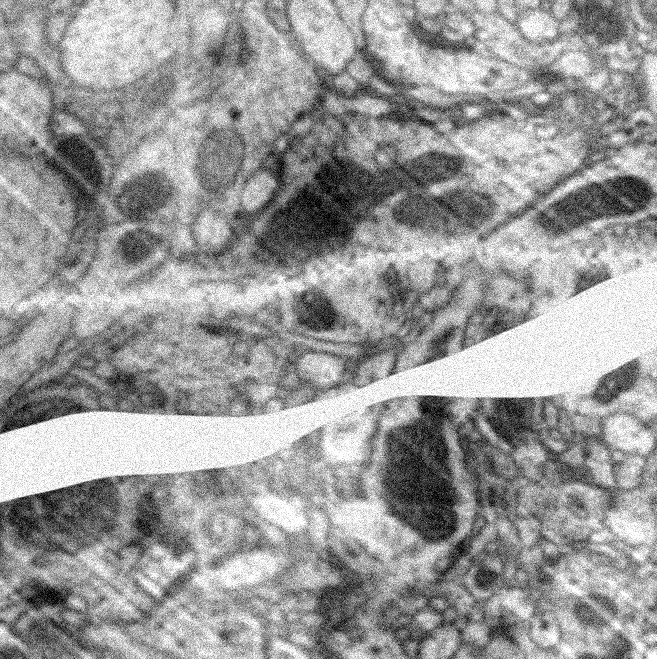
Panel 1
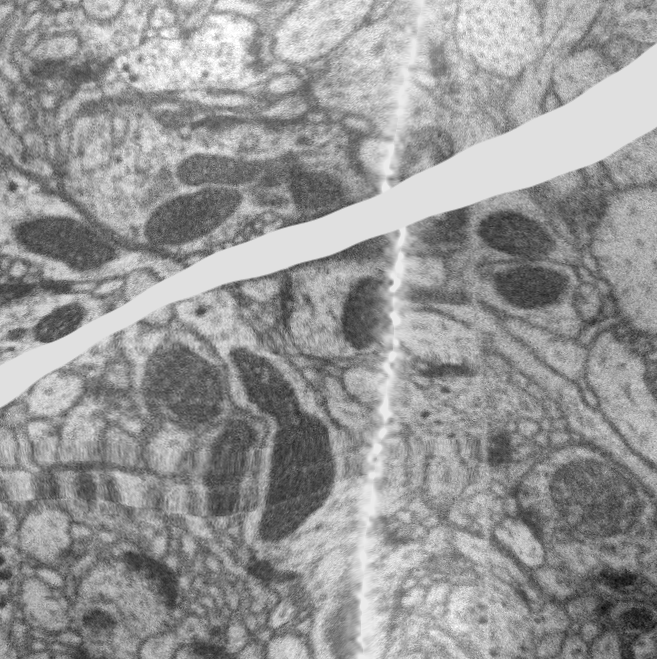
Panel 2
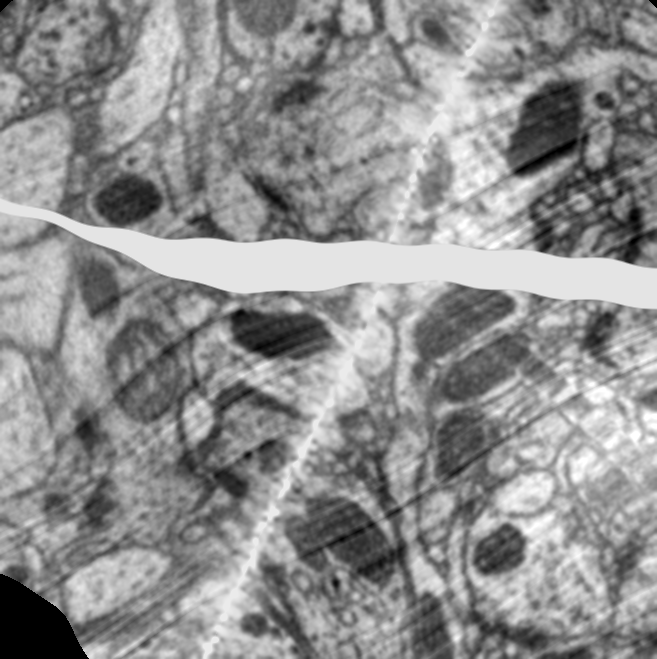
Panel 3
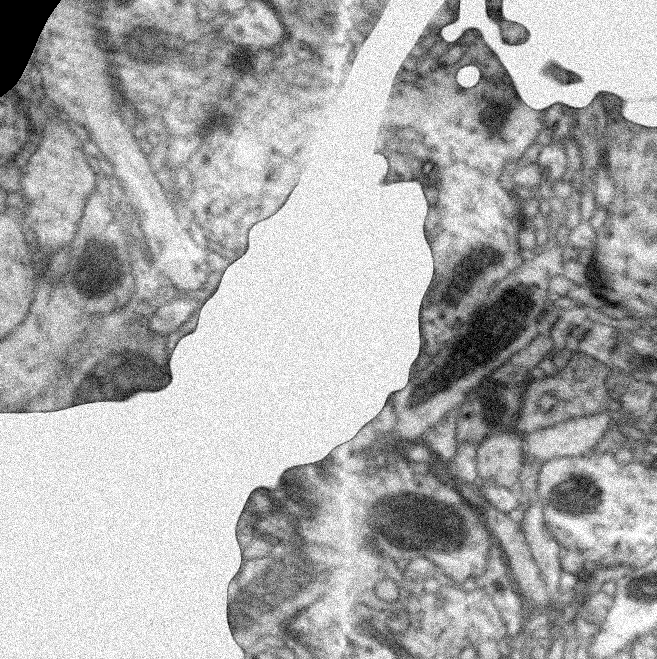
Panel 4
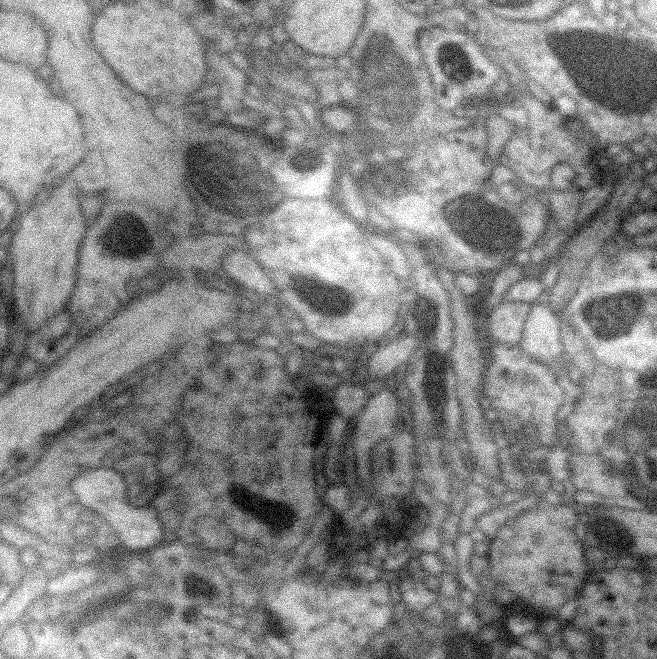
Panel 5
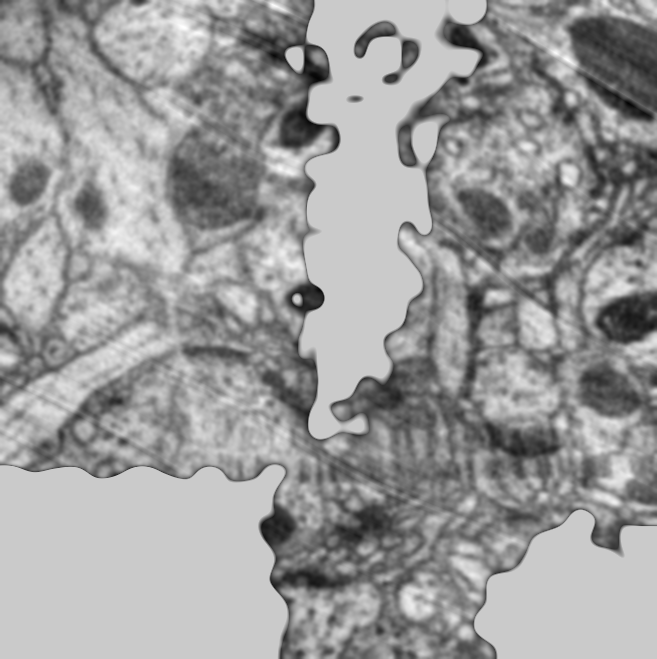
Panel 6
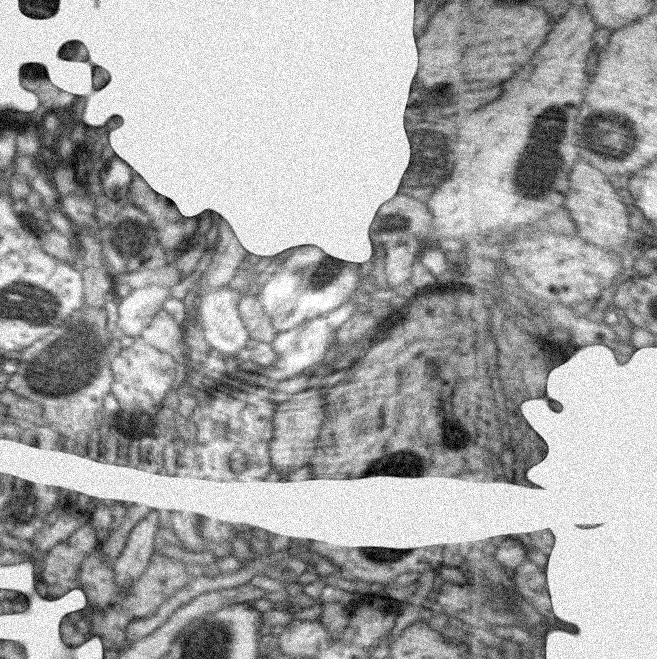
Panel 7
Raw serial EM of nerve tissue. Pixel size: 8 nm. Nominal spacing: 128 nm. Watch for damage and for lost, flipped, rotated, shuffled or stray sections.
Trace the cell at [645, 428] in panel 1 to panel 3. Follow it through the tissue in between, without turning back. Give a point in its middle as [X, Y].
[523, 494]

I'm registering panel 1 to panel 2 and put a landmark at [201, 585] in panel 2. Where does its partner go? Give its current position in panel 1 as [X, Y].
[506, 564]

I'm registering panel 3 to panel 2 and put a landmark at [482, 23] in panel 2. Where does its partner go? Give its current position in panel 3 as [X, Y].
[8, 448]

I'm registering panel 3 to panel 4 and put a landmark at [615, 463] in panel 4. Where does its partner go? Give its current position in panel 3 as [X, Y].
[541, 532]

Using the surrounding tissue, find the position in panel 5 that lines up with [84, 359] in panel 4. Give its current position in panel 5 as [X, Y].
[172, 173]

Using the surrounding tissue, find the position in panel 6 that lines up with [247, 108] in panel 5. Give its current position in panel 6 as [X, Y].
[245, 68]

